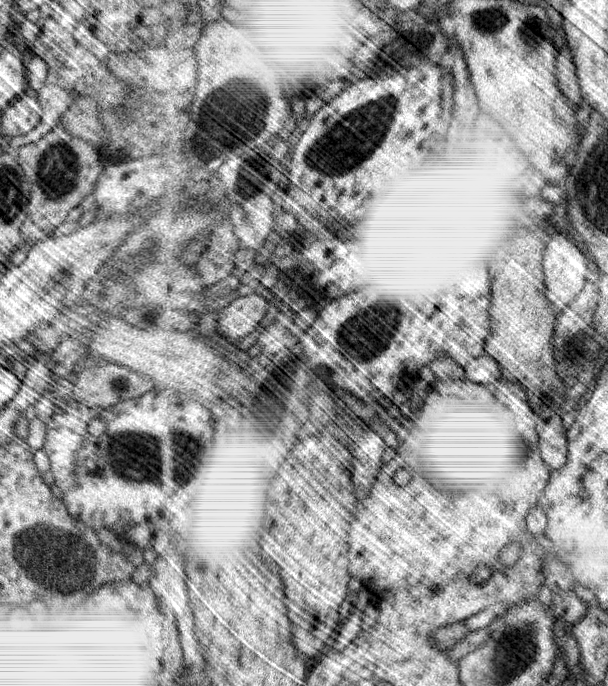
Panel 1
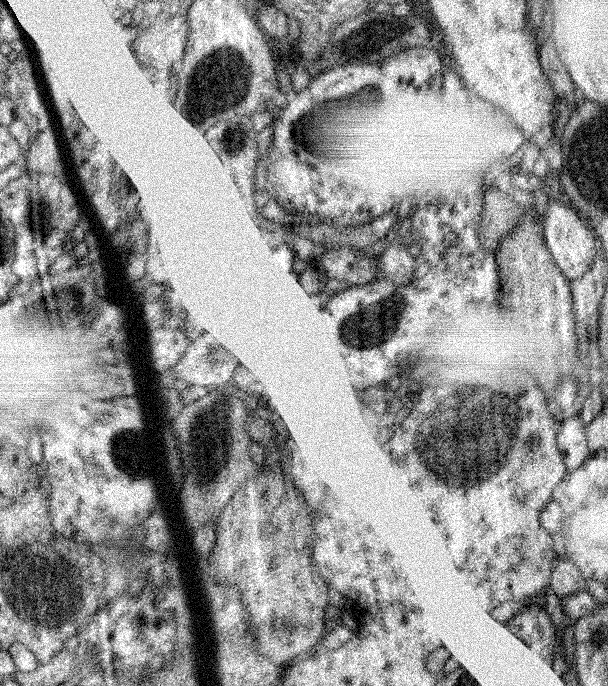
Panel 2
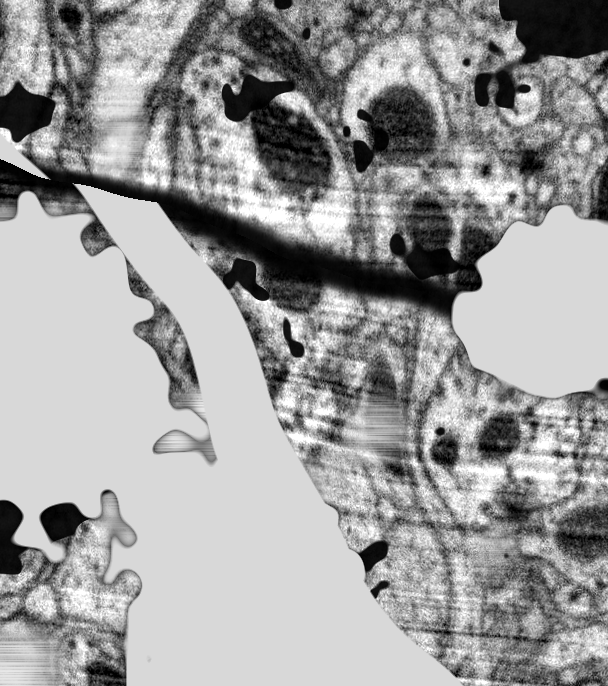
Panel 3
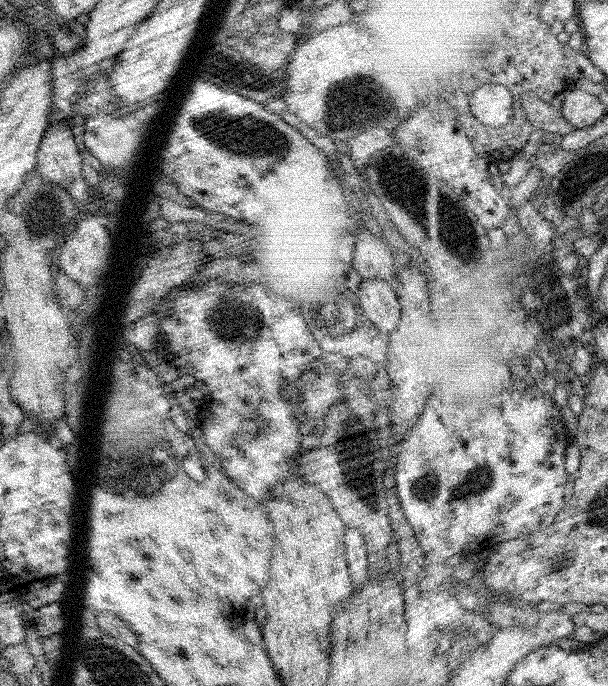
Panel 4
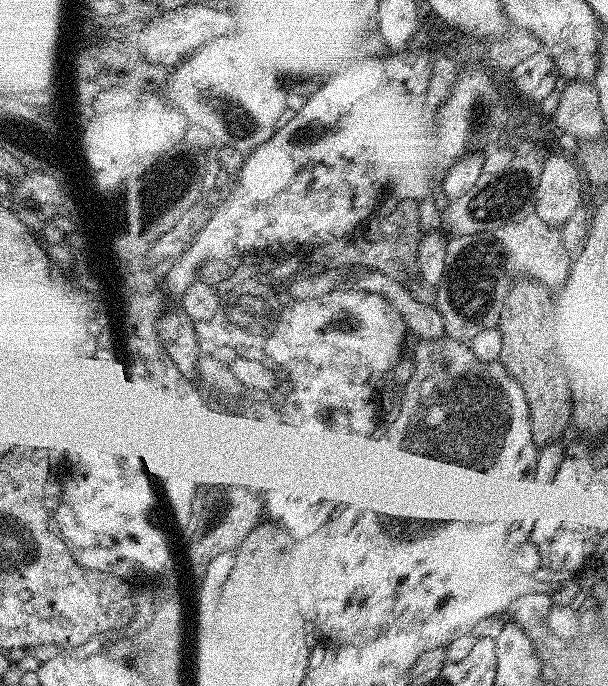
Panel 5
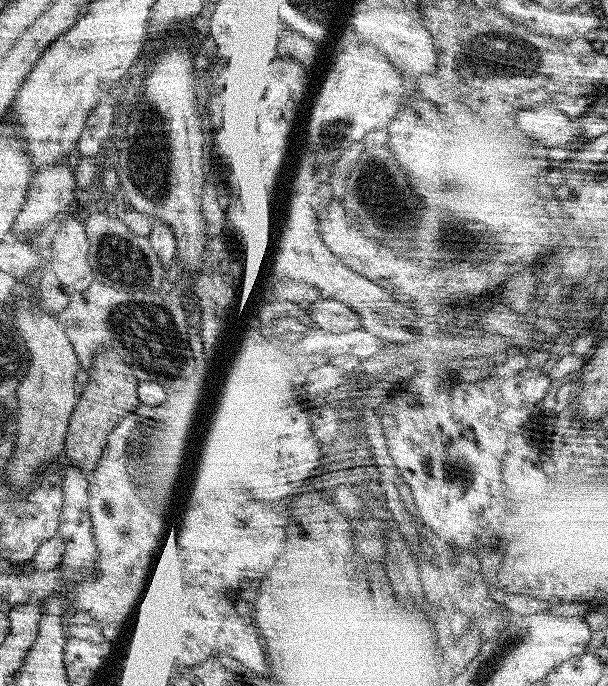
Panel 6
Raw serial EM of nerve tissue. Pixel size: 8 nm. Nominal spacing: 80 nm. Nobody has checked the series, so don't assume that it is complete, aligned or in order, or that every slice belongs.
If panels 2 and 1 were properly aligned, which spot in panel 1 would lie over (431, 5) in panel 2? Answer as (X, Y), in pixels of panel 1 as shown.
(443, 21)

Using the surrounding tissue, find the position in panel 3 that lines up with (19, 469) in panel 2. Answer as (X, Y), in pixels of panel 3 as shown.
(600, 438)

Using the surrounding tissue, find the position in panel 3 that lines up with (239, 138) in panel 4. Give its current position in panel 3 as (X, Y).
(291, 157)

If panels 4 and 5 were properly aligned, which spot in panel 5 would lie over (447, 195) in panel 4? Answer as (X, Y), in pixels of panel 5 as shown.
(115, 192)

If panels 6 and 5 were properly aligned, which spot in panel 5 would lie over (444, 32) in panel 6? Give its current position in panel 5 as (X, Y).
(139, 19)

